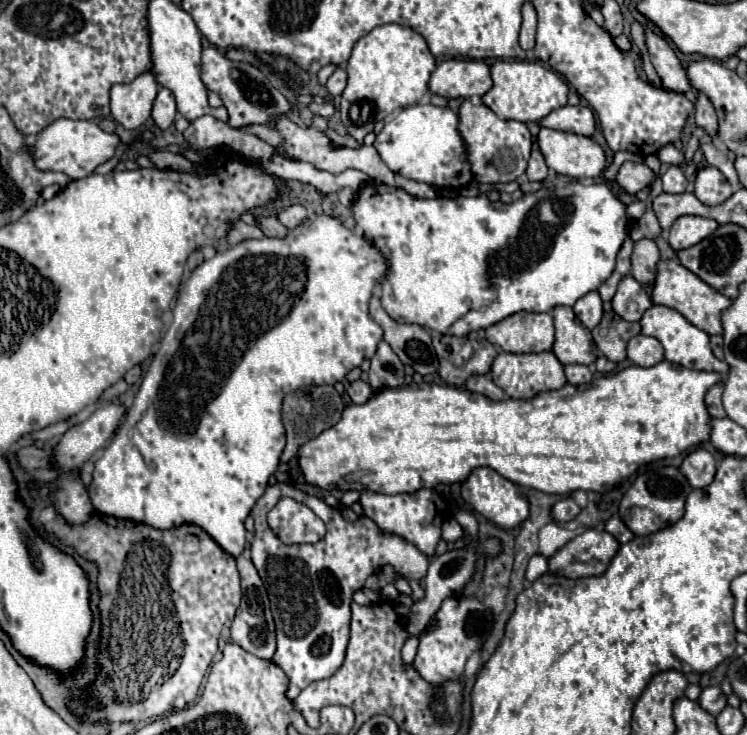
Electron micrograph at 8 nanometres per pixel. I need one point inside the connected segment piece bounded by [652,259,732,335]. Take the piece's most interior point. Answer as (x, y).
(676, 287)

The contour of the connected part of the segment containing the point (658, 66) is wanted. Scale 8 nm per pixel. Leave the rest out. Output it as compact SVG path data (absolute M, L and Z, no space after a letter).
M646 31L646 43L648 43L652 65L662 79L662 87L676 93L690 91L692 83L686 75L686 67L680 63L680 59L676 57L668 41L664 37L654 35L652 31Z

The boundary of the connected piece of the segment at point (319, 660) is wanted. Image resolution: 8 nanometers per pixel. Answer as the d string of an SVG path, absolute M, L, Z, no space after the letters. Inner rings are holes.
M276 483L266 489L250 513L256 523L252 563L268 589L272 615L276 621L278 649L272 661L288 675L290 699L296 699L308 683L330 677L342 665L350 633L352 595L364 587L364 581L376 573L378 567L392 565L398 573L416 581L420 581L428 569L428 559L414 545L396 535L380 533L376 523L368 517L354 523L346 521L338 509L322 503L322 499L310 497L292 485ZM282 497L304 497L306 505L320 513L330 537L324 537L314 545L284 545L278 537L274 537L272 529L266 527L267 515Z

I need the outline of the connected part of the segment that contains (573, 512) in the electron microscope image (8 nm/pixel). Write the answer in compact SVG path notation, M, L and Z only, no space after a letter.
M572 495L560 499L560 501L552 507L552 517L554 517L556 521L570 521L570 519L574 519L578 513L580 513L580 507L578 507L578 503L574 501Z

